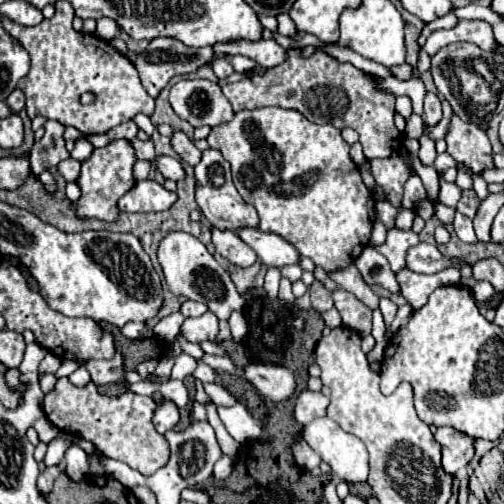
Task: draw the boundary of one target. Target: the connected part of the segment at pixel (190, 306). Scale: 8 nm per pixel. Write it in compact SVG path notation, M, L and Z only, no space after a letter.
M186 300L184 304L182 304L182 314L186 316L186 318L190 318L190 316L200 316L200 314L204 314L208 308L204 306L204 304L198 304L198 302L192 302L192 300Z

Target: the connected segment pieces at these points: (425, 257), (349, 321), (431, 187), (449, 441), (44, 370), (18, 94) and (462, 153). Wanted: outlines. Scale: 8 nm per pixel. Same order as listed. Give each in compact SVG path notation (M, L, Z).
M420 242L418 246L410 248L408 250L408 256L406 256L406 264L410 270L414 272L424 272L424 274L432 274L432 272L440 272L448 266L456 266L460 268L464 262L458 262L458 260L448 260L444 258L436 246L432 244L426 244L426 242Z
M338 288L332 294L332 298L334 298L336 310L342 316L344 326L356 330L362 336L368 336L372 330L372 310L366 304L362 304L352 292L344 288Z
M414 156L414 168L416 168L416 172L420 174L420 178L424 182L428 198L436 200L436 194L438 194L438 172L434 168L430 168L430 166L422 166L416 156Z
M438 428L434 432L434 438L442 446L442 468L446 474L456 474L458 470L466 468L474 454L472 438L454 428Z
M48 352L46 358L44 358L44 360L40 362L40 366L38 366L38 374L40 374L40 376L42 376L42 374L56 374L58 366L60 366L60 358L56 358L52 352Z
M12 90L12 94L6 98L6 104L14 110L14 112L20 112L24 108L24 102L26 102L26 96L22 90Z
M452 116L450 130L446 134L446 144L448 144L448 154L456 160L466 164L474 174L480 174L484 168L492 168L492 148L490 140L472 122L462 122L458 116Z

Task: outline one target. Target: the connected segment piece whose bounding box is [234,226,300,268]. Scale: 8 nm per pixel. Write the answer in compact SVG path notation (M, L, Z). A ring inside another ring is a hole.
M244 228L244 230L234 230L254 252L256 256L266 264L266 266L276 266L282 268L284 264L296 264L300 254L298 250L286 242L284 238L280 238L278 234L272 232L264 232L260 228L252 230L252 228Z

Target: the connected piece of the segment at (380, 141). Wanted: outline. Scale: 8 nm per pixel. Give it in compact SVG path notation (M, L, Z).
M288 48L286 56L288 58L282 64L264 68L262 74L260 68L246 70L242 80L222 88L234 112L278 106L298 110L314 124L332 124L338 130L354 128L360 134L360 144L368 160L388 158L400 148L402 134L394 126L396 96L380 92L380 80L374 74L368 74L350 62L338 62L322 50L316 50L312 56L304 58L302 48Z

